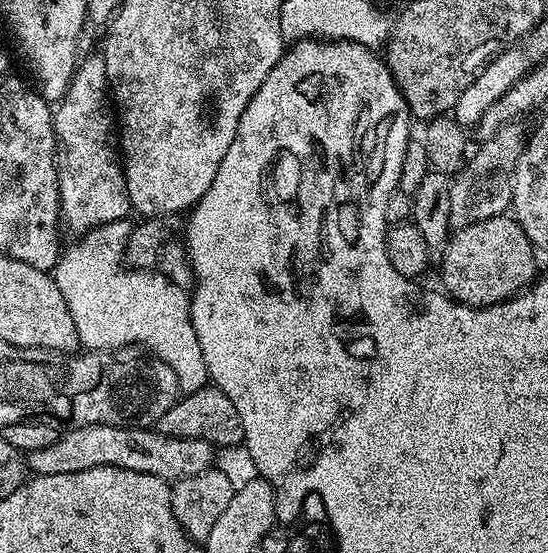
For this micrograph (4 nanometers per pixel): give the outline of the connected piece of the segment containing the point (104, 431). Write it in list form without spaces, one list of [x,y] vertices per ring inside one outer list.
[[[86,425],[60,432],[59,438],[41,451],[26,454],[25,461],[34,476],[69,475],[93,467],[121,467],[157,475],[168,483],[185,481],[189,475],[201,475],[212,468],[216,450],[207,441],[192,437],[166,437],[154,428],[127,429],[123,425]]]

